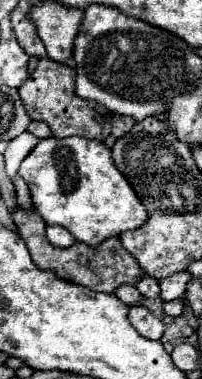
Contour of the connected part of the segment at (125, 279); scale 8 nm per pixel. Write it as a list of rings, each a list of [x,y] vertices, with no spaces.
[[[106,238],[98,246],[88,246],[84,242],[76,242],[70,248],[66,248],[66,272],[58,272],[60,278],[68,278],[76,284],[88,286],[96,292],[108,292],[112,294],[120,284],[136,284],[136,280],[142,276],[142,268],[136,264],[136,258],[130,256],[118,238]]]

